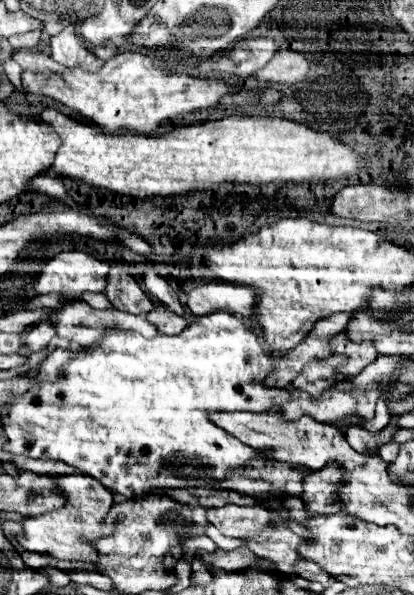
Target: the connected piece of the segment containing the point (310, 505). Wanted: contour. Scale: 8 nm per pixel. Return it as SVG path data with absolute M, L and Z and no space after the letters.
M323 468L317 474L311 474L303 480L303 490L299 498L305 502L305 510L309 516L329 516L329 514L345 514L341 510L341 502L335 498L333 490L341 484L343 472L337 468Z

